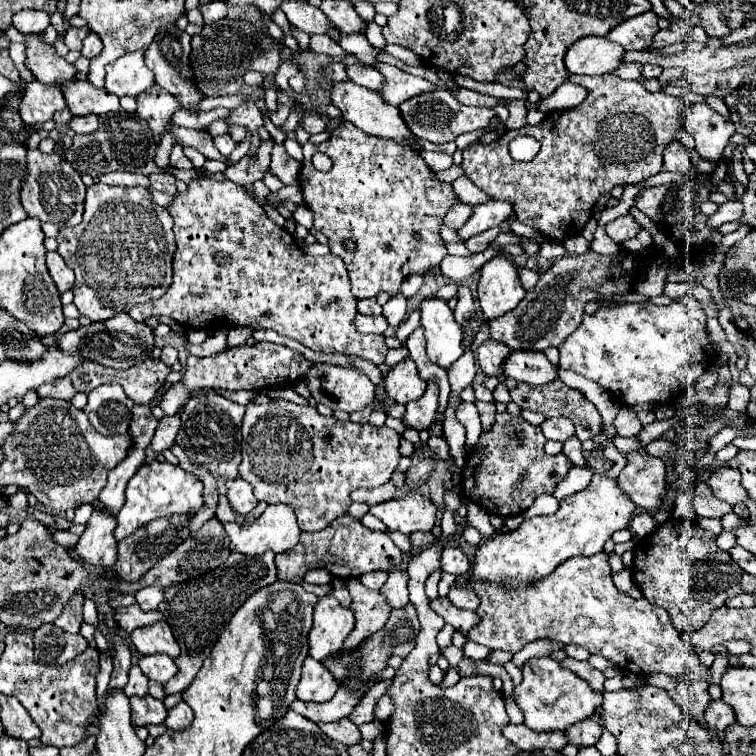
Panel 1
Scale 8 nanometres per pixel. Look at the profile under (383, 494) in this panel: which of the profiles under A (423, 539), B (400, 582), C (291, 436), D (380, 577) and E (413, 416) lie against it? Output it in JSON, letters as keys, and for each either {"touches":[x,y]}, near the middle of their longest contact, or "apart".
{"A":"apart","B":"apart","C":{"touches":[365,487]},"D":"apart","E":"apart"}

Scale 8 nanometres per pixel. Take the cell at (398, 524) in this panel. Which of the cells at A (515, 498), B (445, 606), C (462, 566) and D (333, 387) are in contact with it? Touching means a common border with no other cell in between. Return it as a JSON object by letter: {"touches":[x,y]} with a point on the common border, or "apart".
{"A":"apart","B":"apart","C":"apart","D":"apart"}

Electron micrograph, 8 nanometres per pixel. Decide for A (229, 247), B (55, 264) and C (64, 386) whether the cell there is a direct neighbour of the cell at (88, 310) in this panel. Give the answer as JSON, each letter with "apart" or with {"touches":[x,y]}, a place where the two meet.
{"A":{"touches":[171,264]},"B":{"touches":[68,266]},"C":"apart"}

